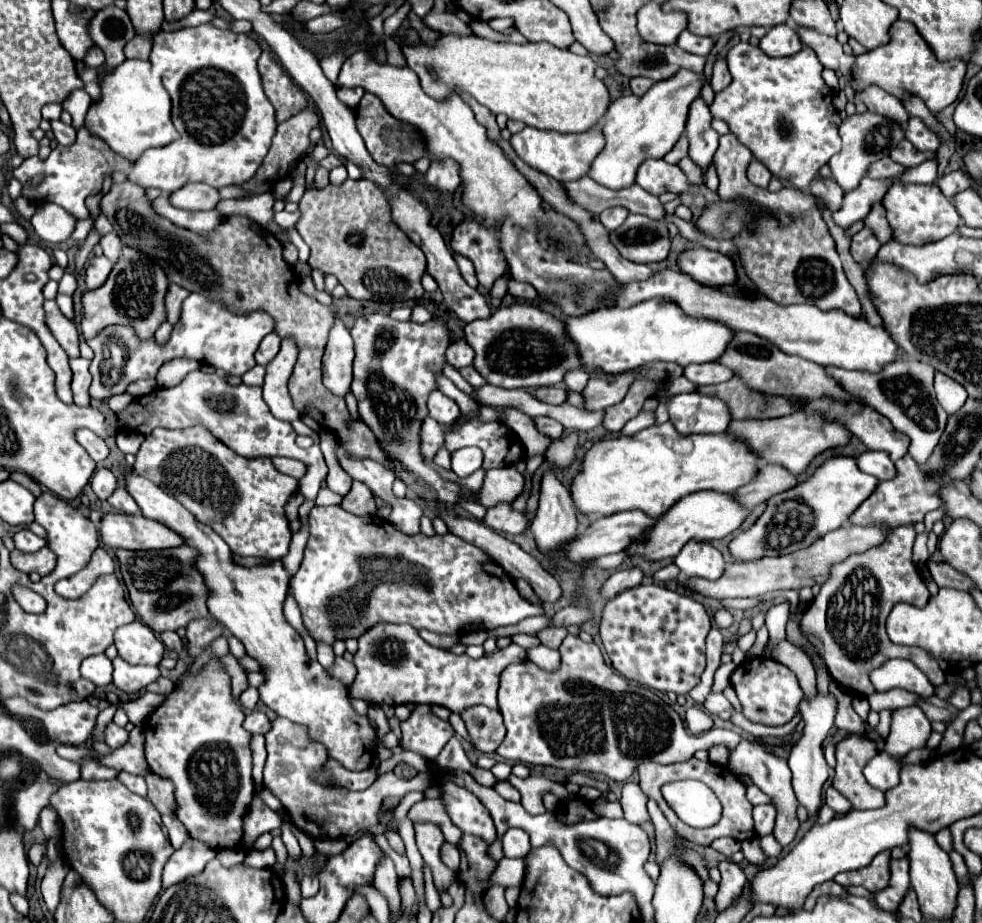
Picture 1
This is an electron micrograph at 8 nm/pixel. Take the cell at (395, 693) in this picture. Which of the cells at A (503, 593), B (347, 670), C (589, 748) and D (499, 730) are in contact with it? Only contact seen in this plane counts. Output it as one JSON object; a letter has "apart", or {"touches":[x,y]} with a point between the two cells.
{"A":{"touches":[389,622]},"B":{"touches":[355,675]},"C":{"touches":[499,680]},"D":{"touches":[479,705]}}

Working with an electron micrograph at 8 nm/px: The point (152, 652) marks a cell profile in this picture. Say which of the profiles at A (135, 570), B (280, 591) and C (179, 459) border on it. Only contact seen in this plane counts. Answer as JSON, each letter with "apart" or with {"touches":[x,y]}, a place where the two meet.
{"A":{"touches":[145,625]},"B":"apart","C":"apart"}

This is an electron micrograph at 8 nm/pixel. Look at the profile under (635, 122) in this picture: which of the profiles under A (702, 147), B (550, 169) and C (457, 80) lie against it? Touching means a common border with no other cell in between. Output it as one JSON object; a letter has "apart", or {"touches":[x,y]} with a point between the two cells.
{"A":{"touches":[688,112]},"B":{"touches":[600,148]},"C":{"touches":[605,113]}}

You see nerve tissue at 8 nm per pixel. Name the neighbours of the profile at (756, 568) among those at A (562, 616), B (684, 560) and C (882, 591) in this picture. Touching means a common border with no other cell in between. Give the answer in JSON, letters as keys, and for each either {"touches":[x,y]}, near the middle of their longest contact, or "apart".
{"A":"apart","B":{"touches":[708,578]},"C":{"touches":[852,554]}}

